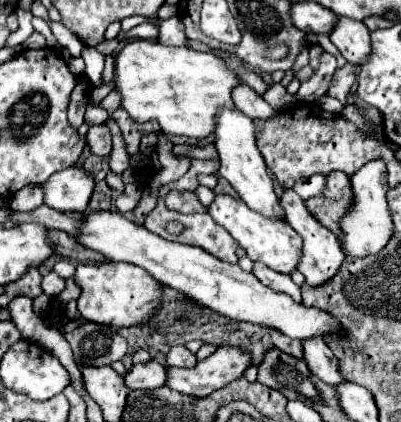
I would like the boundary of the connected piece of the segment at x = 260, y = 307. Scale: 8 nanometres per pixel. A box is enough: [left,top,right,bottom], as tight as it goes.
[74,211,340,339]

